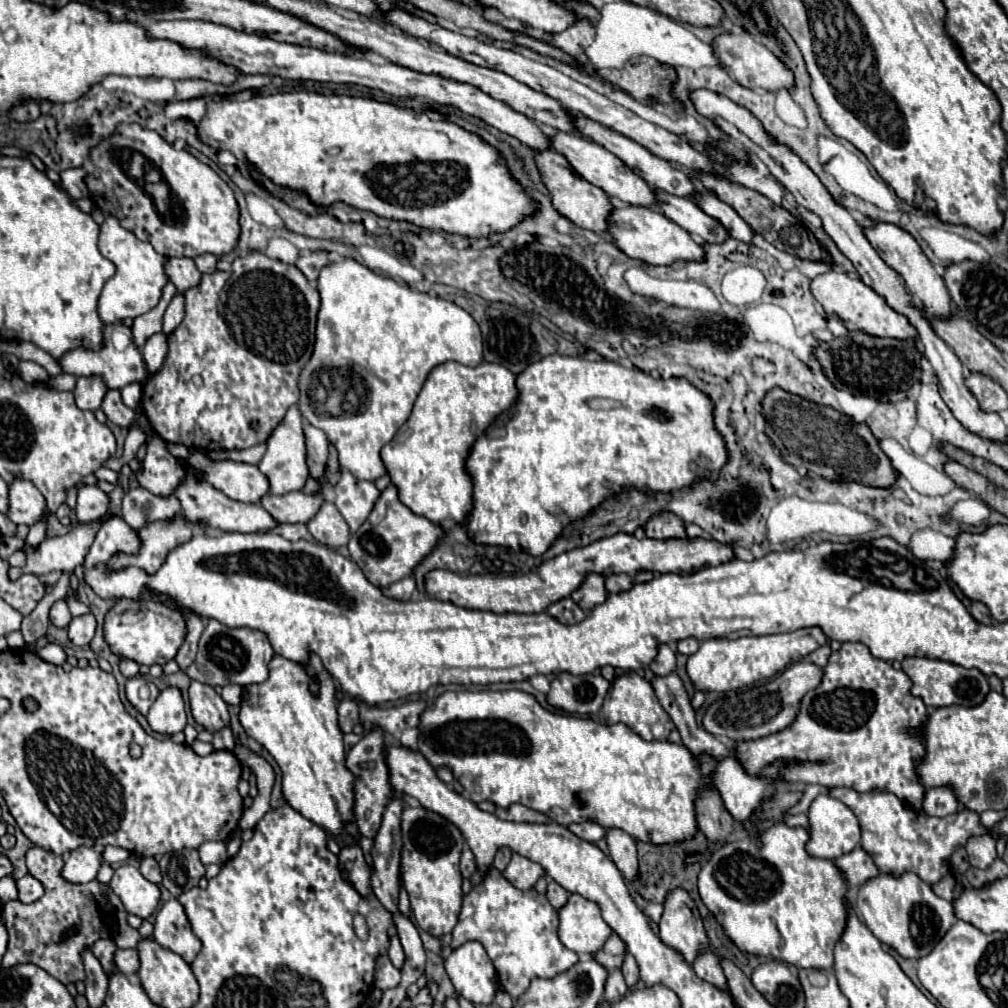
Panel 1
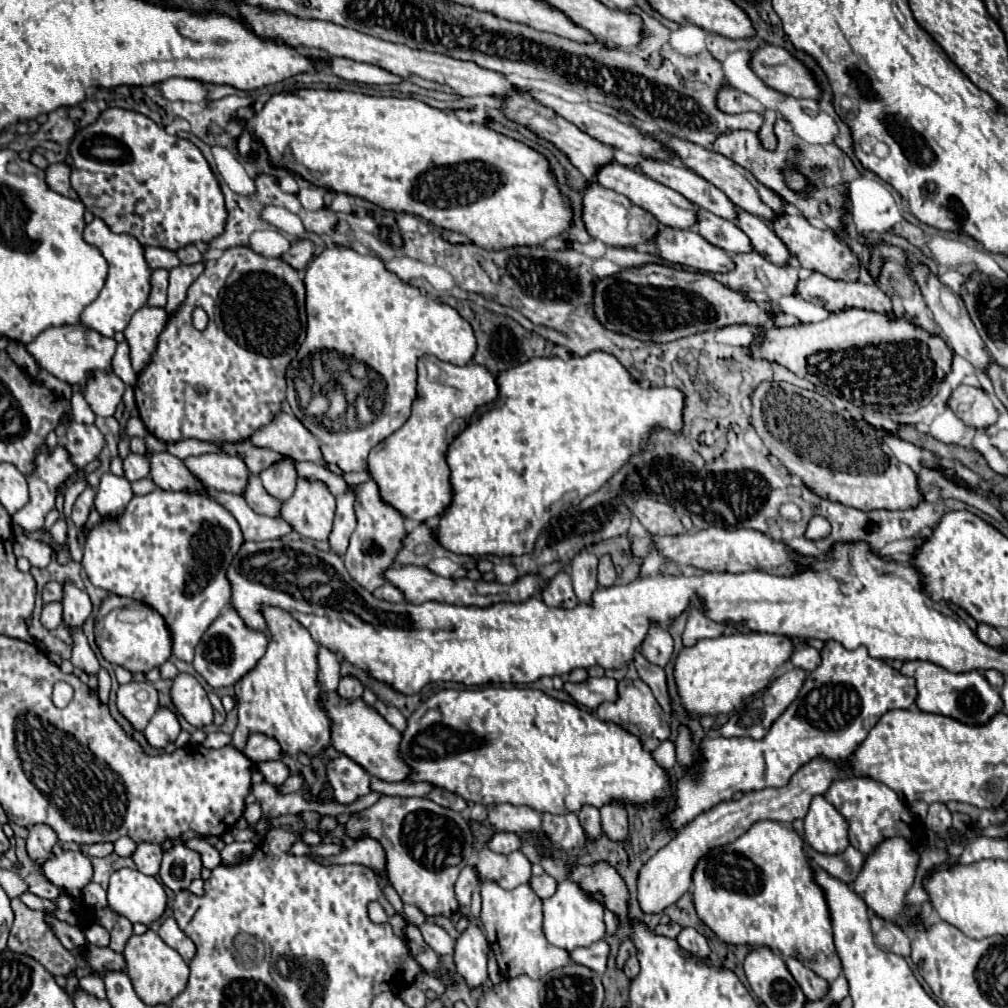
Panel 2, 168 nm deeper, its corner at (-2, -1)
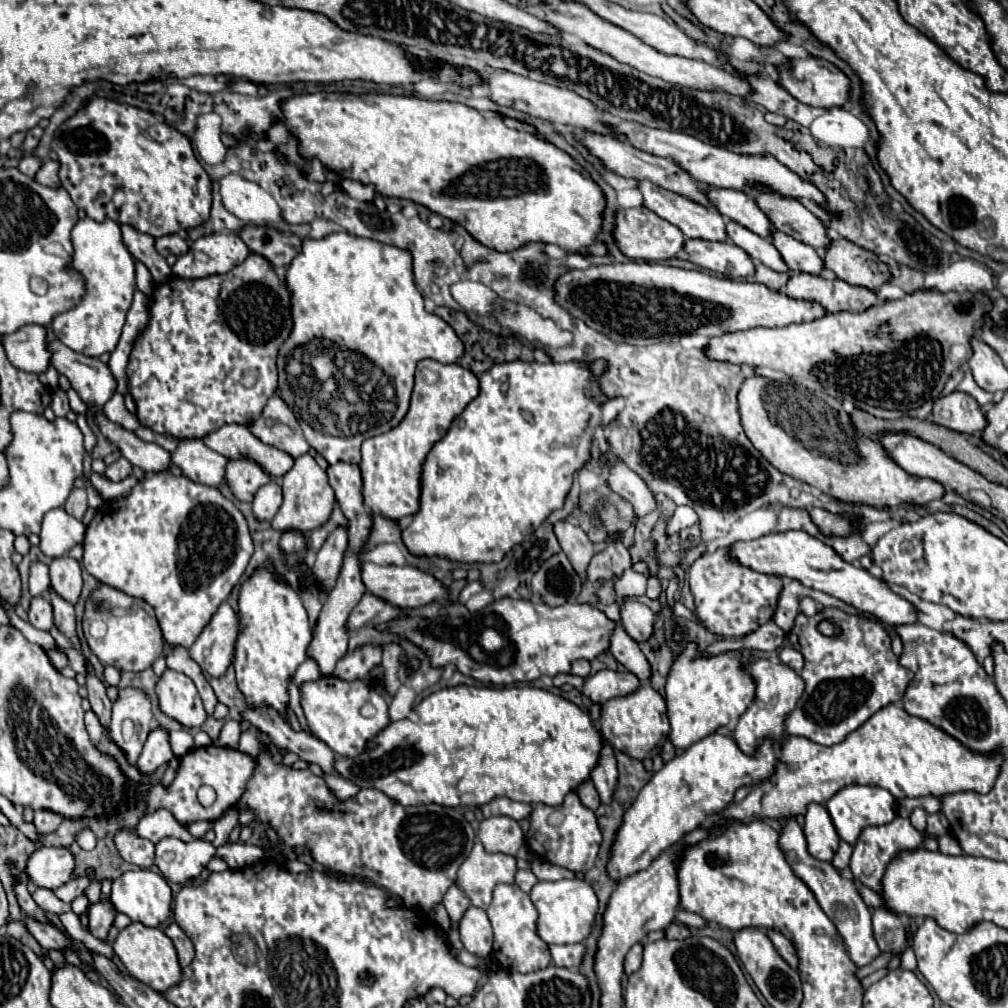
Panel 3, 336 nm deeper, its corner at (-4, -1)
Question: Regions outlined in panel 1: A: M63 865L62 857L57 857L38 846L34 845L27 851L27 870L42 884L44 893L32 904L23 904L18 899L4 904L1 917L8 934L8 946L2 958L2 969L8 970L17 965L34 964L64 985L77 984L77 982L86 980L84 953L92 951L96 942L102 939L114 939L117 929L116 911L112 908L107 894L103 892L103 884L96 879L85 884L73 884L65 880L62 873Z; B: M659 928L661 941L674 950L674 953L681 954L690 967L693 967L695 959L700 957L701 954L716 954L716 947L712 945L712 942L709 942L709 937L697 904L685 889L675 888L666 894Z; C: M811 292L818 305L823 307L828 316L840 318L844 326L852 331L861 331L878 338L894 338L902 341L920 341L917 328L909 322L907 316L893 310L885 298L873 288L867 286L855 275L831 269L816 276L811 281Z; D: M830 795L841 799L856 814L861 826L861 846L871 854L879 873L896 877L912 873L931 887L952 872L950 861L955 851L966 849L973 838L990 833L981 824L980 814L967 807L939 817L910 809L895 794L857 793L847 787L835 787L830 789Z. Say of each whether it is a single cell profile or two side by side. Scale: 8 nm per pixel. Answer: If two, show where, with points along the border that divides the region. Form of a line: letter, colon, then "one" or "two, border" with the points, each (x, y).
A: one
B: one
C: one
D: one

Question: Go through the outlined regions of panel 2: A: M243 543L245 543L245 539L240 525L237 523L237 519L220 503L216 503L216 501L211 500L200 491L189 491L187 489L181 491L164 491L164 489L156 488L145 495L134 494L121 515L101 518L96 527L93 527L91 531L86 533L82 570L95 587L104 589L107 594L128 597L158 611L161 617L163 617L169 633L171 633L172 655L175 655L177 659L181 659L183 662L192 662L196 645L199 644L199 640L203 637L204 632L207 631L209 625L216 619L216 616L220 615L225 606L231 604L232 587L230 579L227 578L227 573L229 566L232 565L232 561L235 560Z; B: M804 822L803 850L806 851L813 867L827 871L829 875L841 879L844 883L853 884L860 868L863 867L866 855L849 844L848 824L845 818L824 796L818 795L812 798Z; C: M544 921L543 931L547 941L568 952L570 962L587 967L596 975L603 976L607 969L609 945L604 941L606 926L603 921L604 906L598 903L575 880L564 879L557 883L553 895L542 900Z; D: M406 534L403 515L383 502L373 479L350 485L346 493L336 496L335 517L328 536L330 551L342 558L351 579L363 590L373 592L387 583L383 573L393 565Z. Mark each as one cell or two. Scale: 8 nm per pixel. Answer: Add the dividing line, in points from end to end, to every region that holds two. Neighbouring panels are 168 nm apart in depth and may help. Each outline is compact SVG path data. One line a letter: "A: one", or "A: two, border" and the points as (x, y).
A: one
B: two, border (805, 840), (813, 849), (824, 854), (841, 852), (849, 845)
C: two, border (603, 939), (600, 938), (587, 946), (577, 946), (567, 951)
D: two, border (348, 490), (353, 496), (352, 507), (355, 515), (355, 528), (349, 537), (343, 557)

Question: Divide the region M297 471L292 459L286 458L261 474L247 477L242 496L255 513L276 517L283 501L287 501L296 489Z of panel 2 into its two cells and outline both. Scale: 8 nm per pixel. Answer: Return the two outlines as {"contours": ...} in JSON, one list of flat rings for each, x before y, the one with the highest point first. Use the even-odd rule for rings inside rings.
{"contours":[[[286,458,283,462,263,470,258,477,262,481,264,491,267,491,271,498,283,502,295,492,298,476,292,459]],[[249,474,247,477,247,486,242,493,243,499,255,513,276,517,282,502,271,498,271,495,264,491,262,481,257,475]]]}

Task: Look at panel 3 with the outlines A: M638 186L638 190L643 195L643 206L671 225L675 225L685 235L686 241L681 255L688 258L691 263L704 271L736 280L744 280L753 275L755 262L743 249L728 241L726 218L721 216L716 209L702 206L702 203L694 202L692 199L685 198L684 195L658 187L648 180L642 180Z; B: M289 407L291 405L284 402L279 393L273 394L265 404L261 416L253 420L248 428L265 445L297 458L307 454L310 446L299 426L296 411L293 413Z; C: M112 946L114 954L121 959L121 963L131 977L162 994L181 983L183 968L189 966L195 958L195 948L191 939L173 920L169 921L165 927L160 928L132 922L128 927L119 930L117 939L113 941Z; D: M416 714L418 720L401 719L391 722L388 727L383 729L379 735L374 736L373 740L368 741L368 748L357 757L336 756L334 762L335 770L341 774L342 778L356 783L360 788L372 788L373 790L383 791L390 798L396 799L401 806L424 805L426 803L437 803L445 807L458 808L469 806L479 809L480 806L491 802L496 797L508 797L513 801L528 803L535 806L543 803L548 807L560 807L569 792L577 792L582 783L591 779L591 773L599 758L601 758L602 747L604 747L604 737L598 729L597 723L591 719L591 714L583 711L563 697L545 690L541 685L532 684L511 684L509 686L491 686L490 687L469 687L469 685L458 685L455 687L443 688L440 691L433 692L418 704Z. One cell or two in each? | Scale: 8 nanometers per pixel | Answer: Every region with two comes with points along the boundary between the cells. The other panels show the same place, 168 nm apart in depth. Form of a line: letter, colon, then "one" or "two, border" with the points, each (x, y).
A: two, border (686, 238), (707, 240), (728, 241)
B: one
C: two, border (163, 927), (164, 934), (172, 942), (176, 950), (178, 962), (182, 968)
D: one

